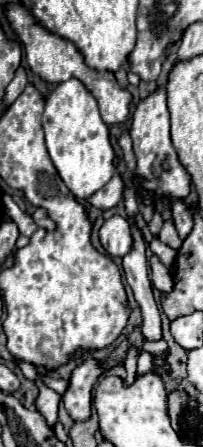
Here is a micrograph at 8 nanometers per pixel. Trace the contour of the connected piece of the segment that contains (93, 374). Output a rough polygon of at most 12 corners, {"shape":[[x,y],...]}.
{"shape":[[82,359],[62,403],[72,421],[90,417],[90,391],[106,367]]}

